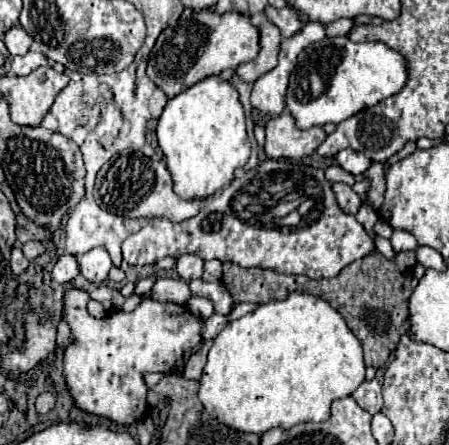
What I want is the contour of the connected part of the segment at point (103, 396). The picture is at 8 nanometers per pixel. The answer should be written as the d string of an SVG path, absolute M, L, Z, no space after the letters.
M69 288L63 296L63 320L71 328L73 342L63 352L63 376L73 398L73 404L89 414L113 420L119 426L131 426L147 412L147 386L143 382L145 372L171 372L175 362L193 346L201 342L203 320L193 316L185 306L161 304L145 298L133 312L115 310L109 316L93 318L87 312L89 294L83 288Z

